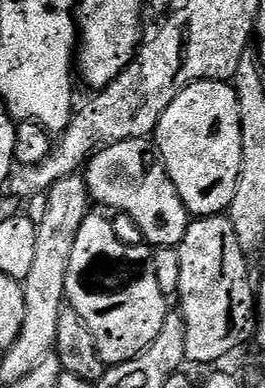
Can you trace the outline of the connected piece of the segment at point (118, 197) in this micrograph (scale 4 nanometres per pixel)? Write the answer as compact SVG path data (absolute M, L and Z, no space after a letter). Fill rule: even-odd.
M150 139L126 140L113 146L103 148L88 159L85 165L87 193L96 205L104 204L115 212L124 212L139 227L139 232L146 243L155 248L173 248L185 238L189 223L187 207L181 202L169 174L165 170L165 162L159 157L159 149Z

